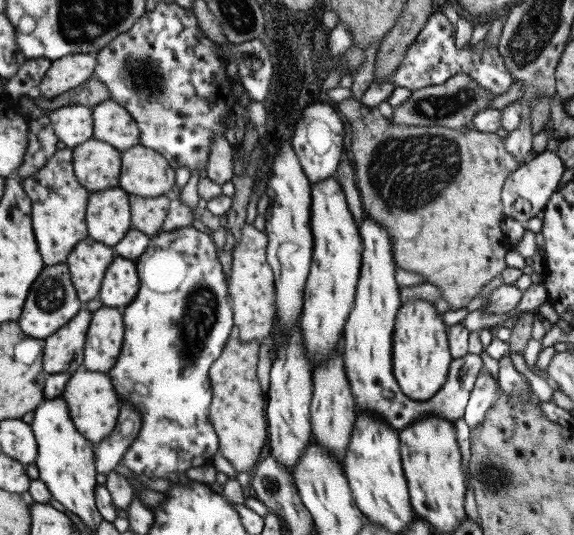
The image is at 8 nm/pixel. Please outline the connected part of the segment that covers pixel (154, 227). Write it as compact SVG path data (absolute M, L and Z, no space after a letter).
M129 194L129 203L132 228L150 237L156 236L166 220L171 203L169 196L142 198L139 195Z

